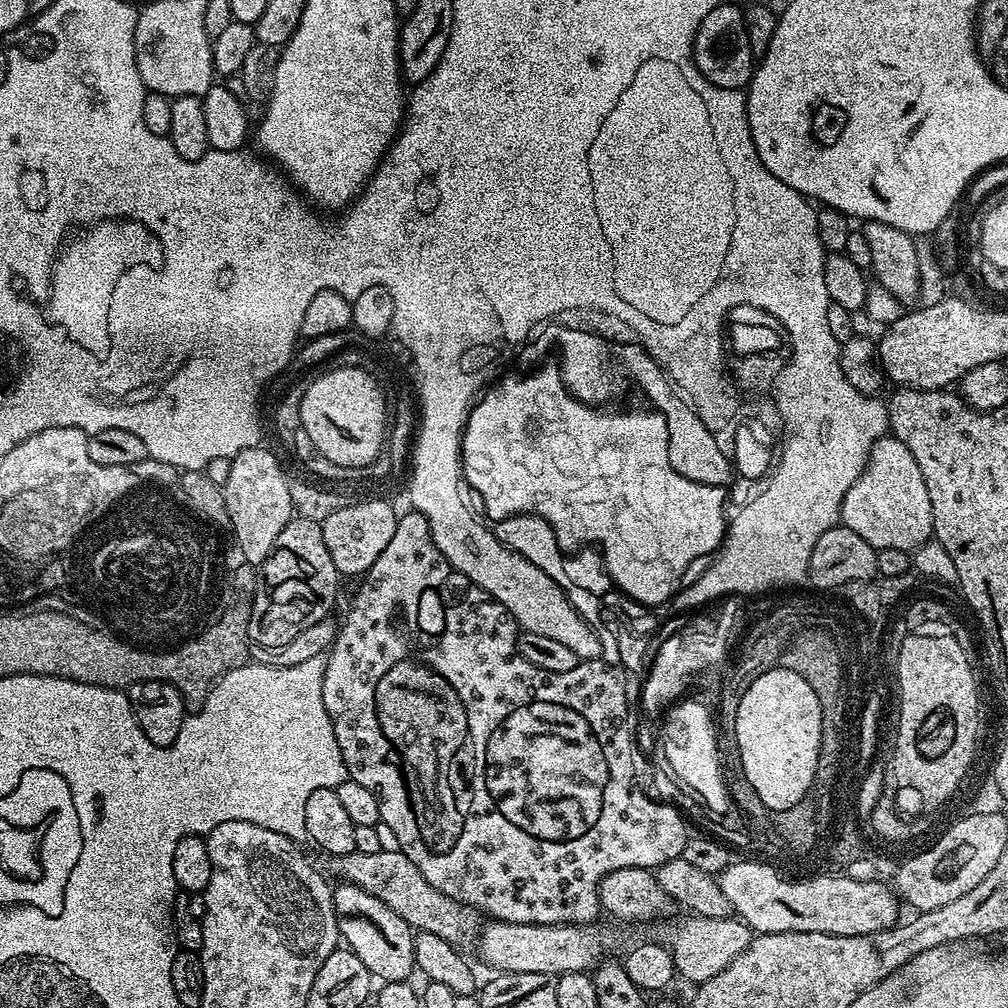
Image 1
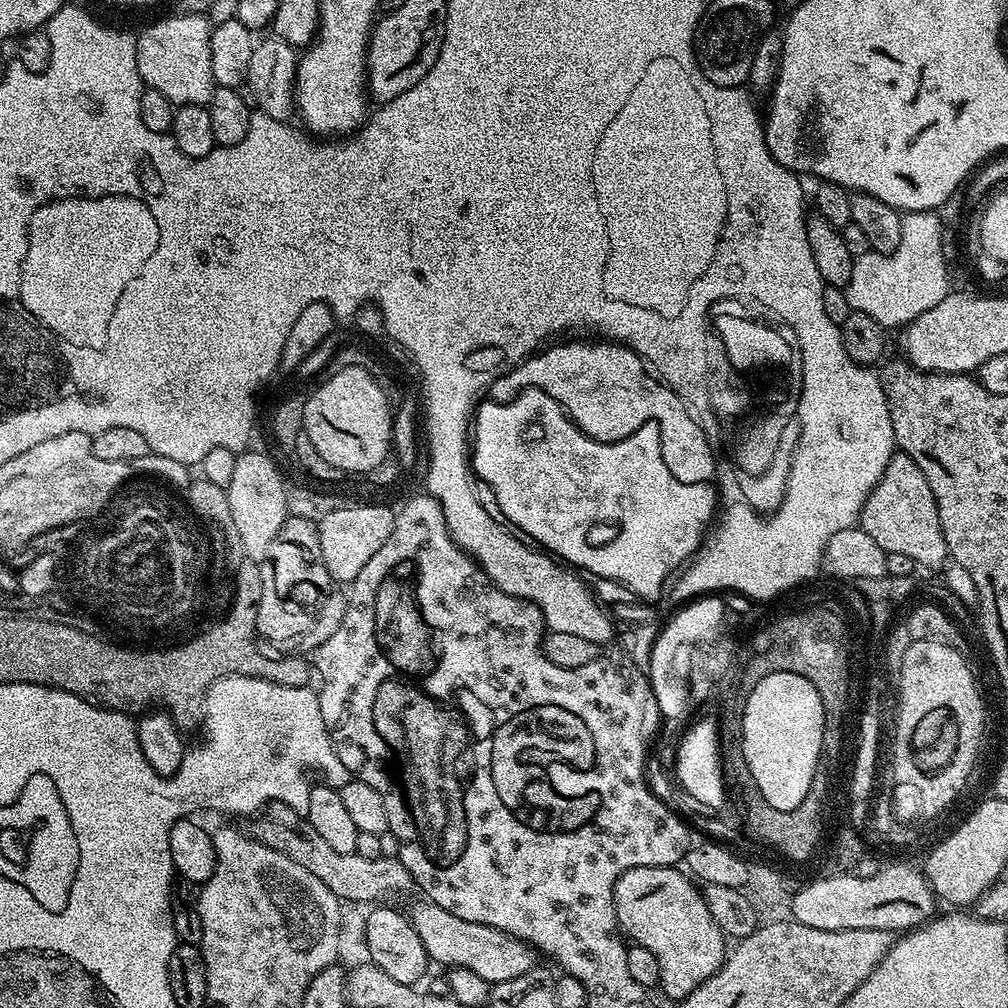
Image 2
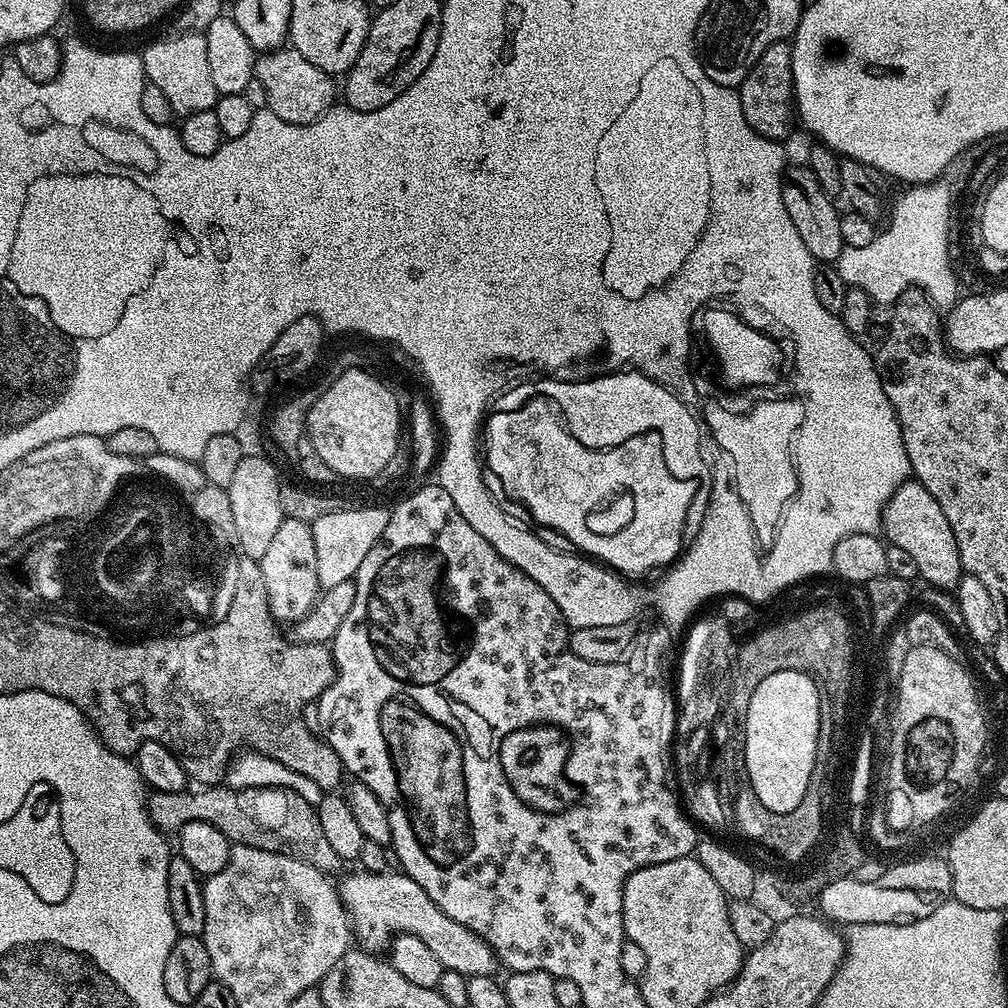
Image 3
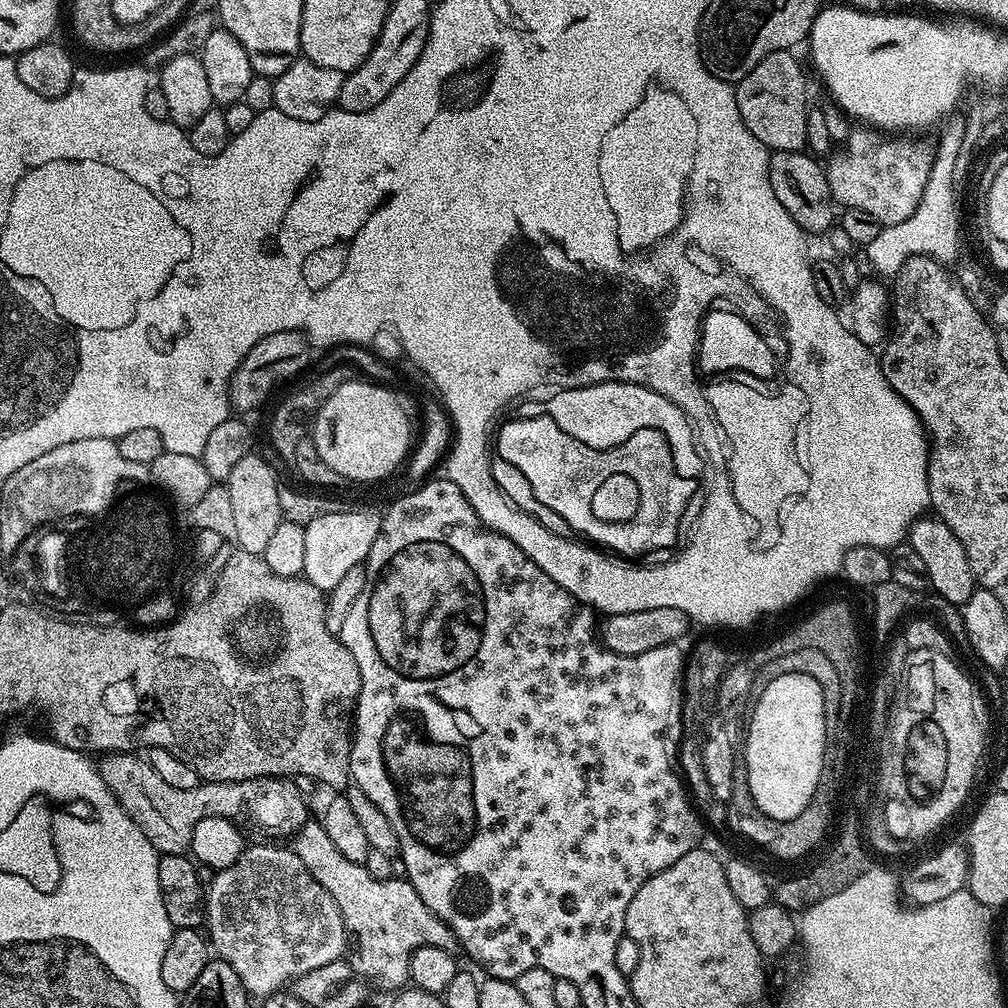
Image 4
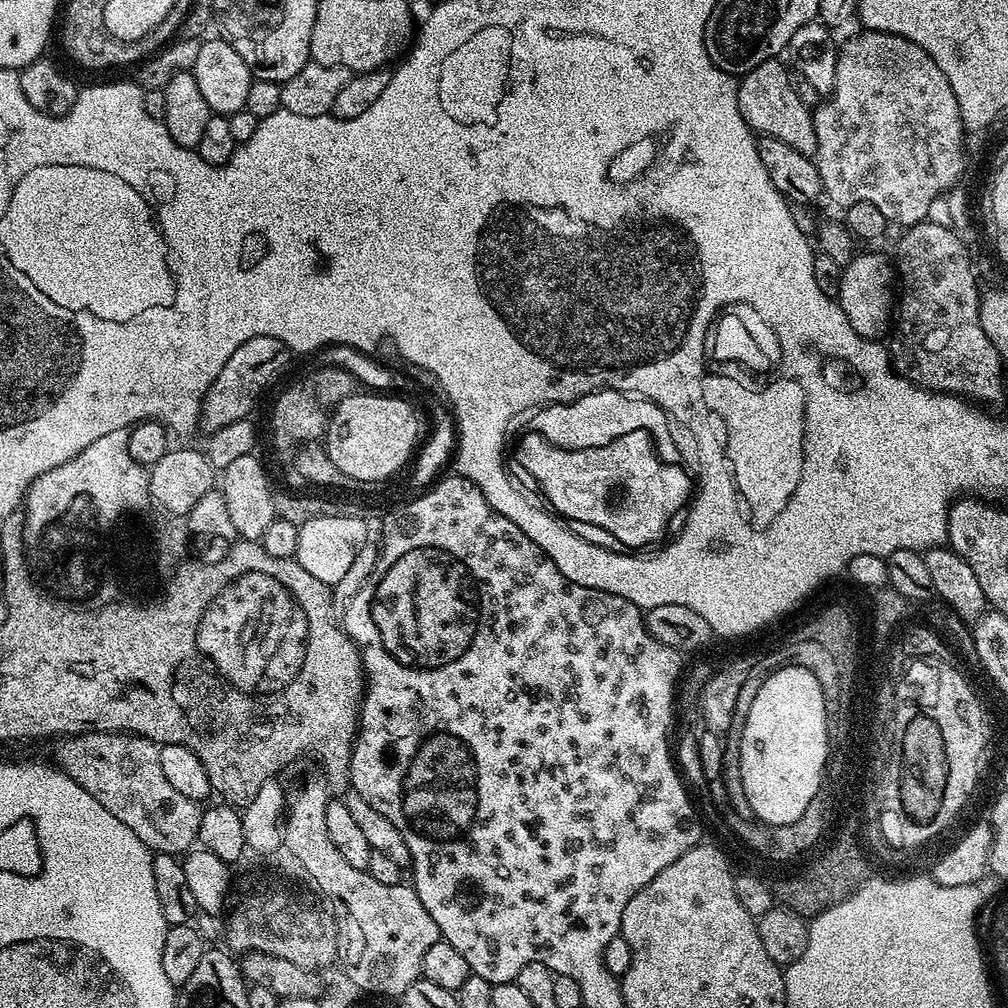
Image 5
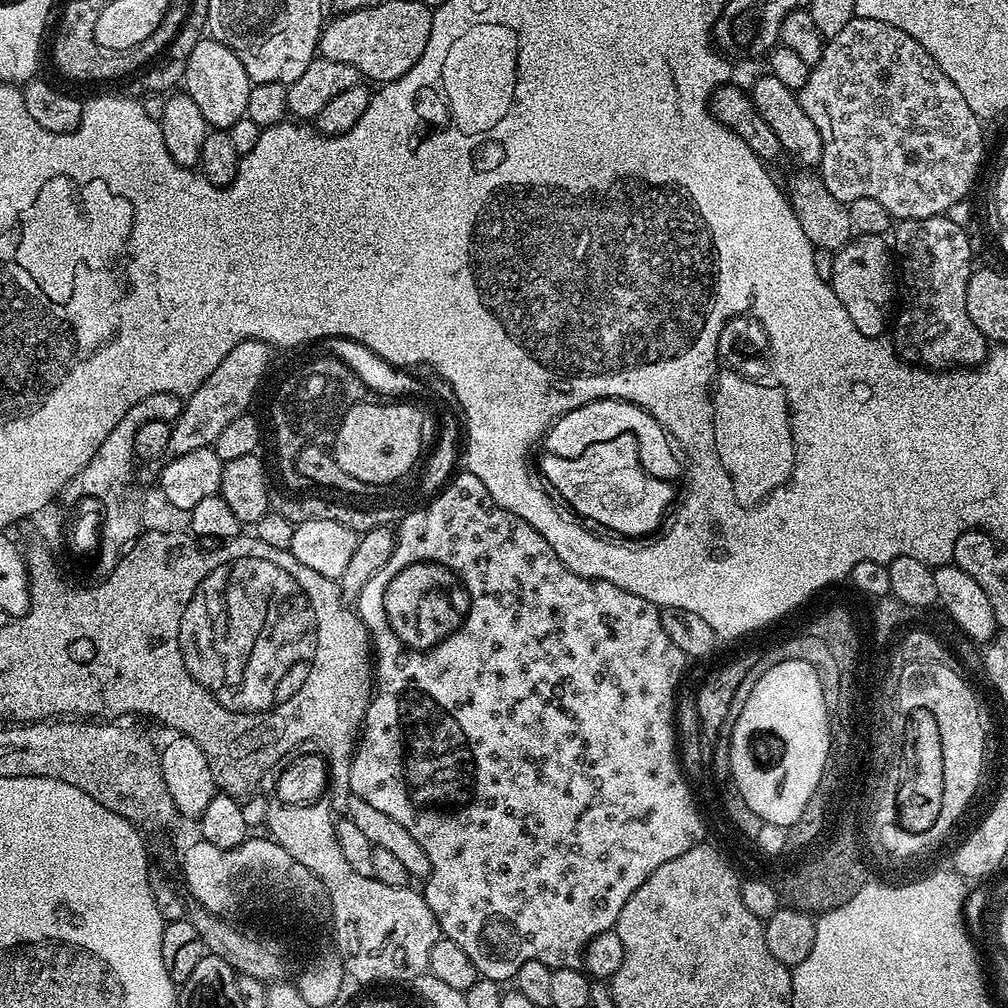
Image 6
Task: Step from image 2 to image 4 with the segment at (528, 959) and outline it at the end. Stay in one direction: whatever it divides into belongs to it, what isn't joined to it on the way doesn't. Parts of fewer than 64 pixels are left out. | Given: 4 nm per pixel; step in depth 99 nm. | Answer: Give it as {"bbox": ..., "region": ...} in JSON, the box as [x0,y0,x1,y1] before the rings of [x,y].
{"bbox":[294,819,457,990],"region":[[[309,819],[307,824],[302,825],[294,837],[294,850],[298,858],[302,858],[306,870],[310,870],[312,877],[326,889],[330,898],[334,898],[342,914],[351,947],[352,944],[356,947],[356,957],[351,957],[350,963],[357,977],[368,982],[373,980],[374,983],[381,984],[384,988],[396,990],[409,983],[408,971],[414,950],[422,946],[438,946],[449,950],[457,947],[455,934],[432,913],[430,906],[426,906],[426,902],[422,902],[418,890],[414,890],[414,886],[409,884],[407,879],[379,880],[371,876],[363,864],[350,862],[350,858],[345,858],[335,848],[334,842],[330,842],[319,819]]]}

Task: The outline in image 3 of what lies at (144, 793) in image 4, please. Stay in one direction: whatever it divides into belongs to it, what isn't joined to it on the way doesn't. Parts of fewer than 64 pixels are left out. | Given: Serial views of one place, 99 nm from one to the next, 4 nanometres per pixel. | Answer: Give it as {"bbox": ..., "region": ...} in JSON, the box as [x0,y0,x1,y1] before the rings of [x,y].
{"bbox":[146,786,342,874],"region":[[[204,786],[196,790],[200,792],[192,791],[153,791],[152,797],[149,795],[146,800],[148,817],[152,819],[153,826],[164,834],[175,834],[182,826],[186,826],[186,822],[210,822],[210,826],[218,826],[218,830],[222,830],[222,834],[226,834],[226,838],[232,844],[277,852],[298,862],[306,862],[325,874],[333,874],[332,872],[342,868],[342,861],[338,858],[338,854],[334,854],[330,842],[326,842],[326,834],[322,834],[322,826],[318,823],[315,807],[310,802],[306,802],[302,794],[289,788],[230,788],[227,786]]]}

